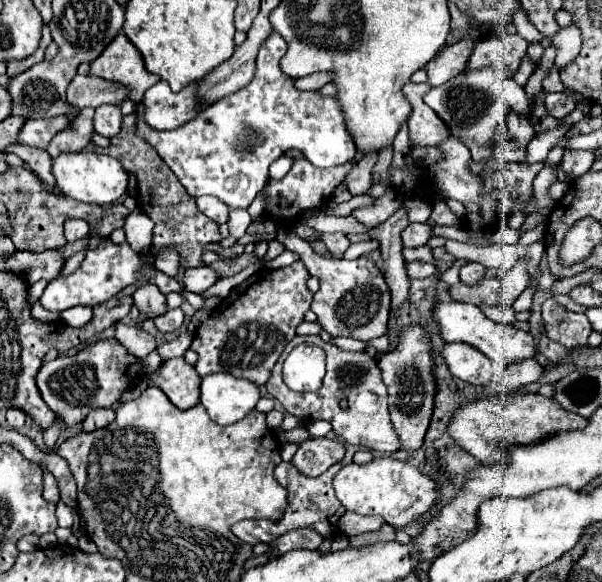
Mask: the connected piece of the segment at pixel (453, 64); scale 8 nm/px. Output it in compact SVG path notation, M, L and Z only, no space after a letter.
M461 39L453 45L449 45L447 49L443 49L435 59L431 59L425 69L429 75L429 83L433 87L447 83L449 79L453 79L455 75L459 75L473 51L473 39Z

